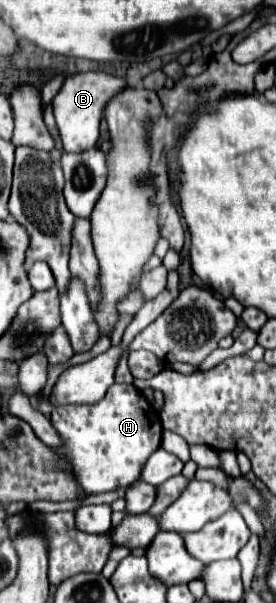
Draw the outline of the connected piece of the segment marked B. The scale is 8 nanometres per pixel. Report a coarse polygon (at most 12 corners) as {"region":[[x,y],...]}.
{"region":[[76,73],[52,101],[66,153],[96,145],[124,79]]}

